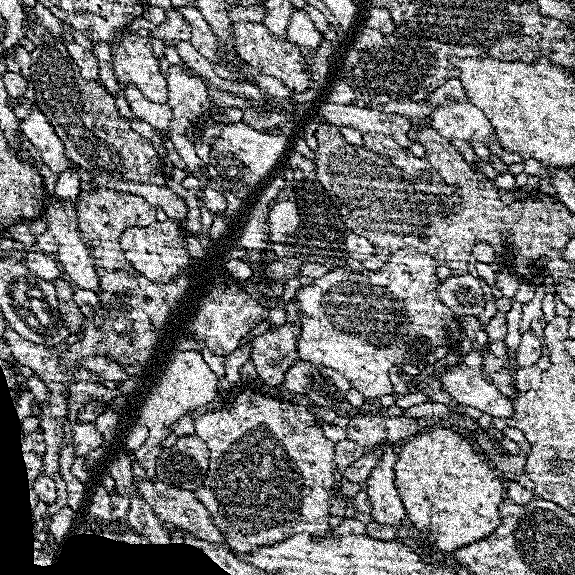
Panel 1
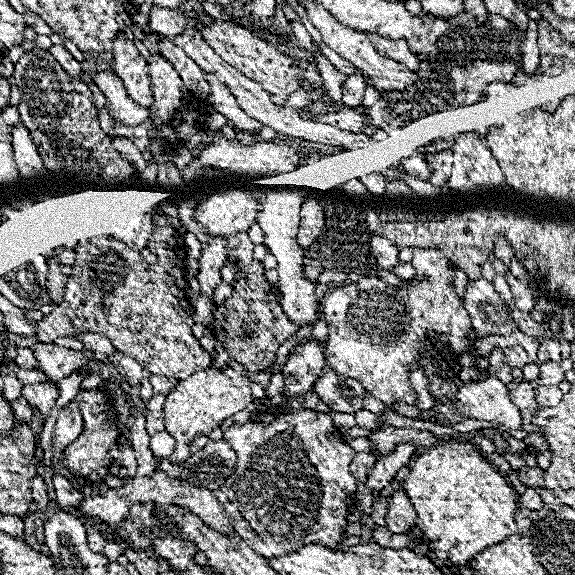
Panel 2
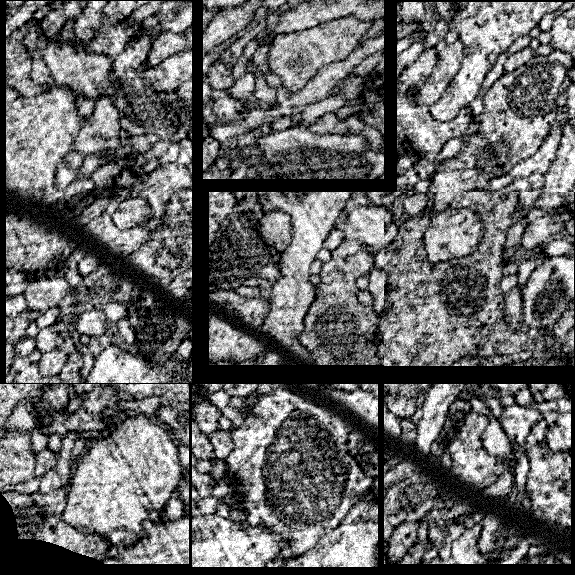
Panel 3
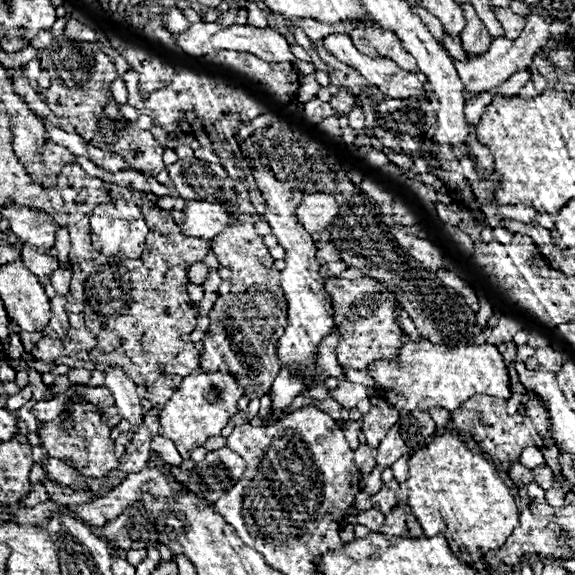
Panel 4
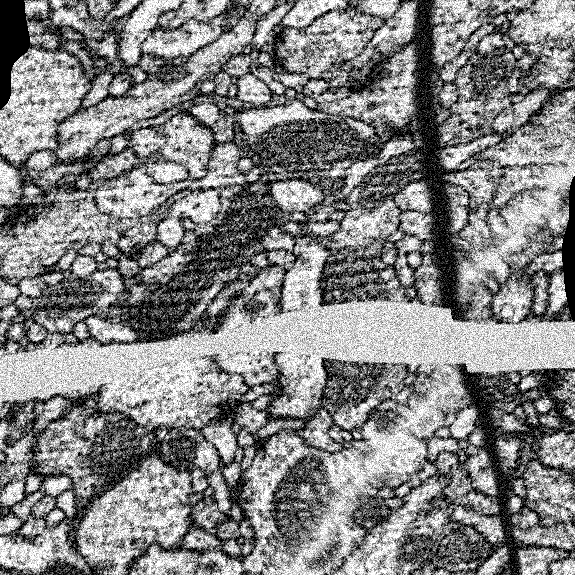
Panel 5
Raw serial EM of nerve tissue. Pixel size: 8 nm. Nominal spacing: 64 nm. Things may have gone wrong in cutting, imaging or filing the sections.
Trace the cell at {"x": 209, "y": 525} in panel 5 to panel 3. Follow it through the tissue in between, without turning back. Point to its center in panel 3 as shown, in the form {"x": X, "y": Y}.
{"x": 203, "y": 482}

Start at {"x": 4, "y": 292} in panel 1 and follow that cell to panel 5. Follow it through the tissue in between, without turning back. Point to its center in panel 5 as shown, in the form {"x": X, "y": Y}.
{"x": 512, "y": 303}

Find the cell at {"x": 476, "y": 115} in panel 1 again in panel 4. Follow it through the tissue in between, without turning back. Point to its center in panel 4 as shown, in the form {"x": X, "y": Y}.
{"x": 391, "y": 12}

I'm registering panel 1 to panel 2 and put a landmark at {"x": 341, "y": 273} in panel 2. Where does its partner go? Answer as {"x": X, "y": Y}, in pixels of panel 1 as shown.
{"x": 317, "y": 270}

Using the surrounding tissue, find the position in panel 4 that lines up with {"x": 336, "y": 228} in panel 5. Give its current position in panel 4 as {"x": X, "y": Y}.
{"x": 275, "y": 252}

